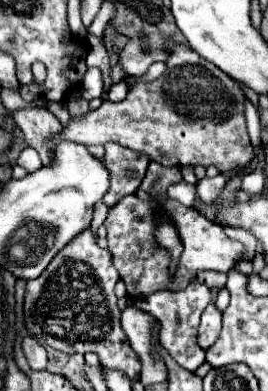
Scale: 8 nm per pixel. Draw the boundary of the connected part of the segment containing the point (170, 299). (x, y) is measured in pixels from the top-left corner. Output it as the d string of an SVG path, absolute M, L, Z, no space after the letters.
M198 279L190 281L190 285L182 291L158 291L152 295L138 295L134 297L138 309L142 309L144 313L154 315L162 329L160 329L160 345L174 357L174 361L188 369L188 371L196 371L202 363L204 363L204 351L200 349L200 345L196 343L196 333L198 333L198 325L200 325L200 315L210 303L210 289L200 283Z

